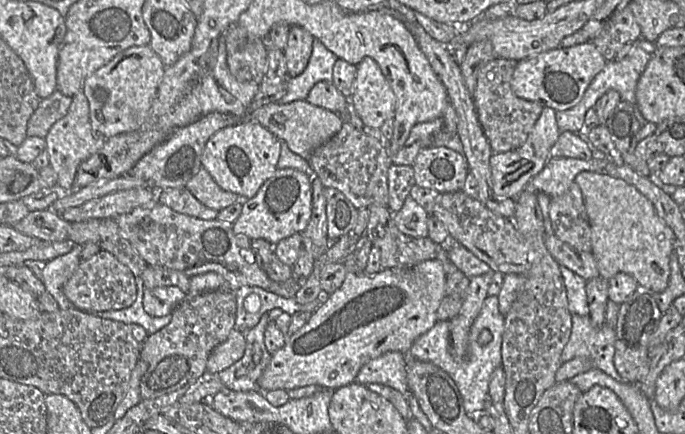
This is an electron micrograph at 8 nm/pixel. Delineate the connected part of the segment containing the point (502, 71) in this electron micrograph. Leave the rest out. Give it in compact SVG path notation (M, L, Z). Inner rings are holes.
M495 58L484 65L477 74L477 83L472 94L478 121L494 154L507 152L521 146L533 129L544 106L516 96L511 79L518 61Z

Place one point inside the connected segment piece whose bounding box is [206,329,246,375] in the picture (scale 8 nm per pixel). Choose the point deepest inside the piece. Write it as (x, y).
(232, 349)

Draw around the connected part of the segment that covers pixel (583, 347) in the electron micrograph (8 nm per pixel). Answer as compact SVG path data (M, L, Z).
M572 315L570 338L561 354L565 363L576 357L584 357L593 363L595 369L605 372L615 380L625 381L618 373L615 364L616 328L606 323L597 327L589 315Z

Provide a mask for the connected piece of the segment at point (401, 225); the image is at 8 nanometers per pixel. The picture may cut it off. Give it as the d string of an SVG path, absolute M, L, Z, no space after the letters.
M408 196L402 208L394 213L393 220L403 234L414 238L424 238L428 236L428 217L427 211Z

